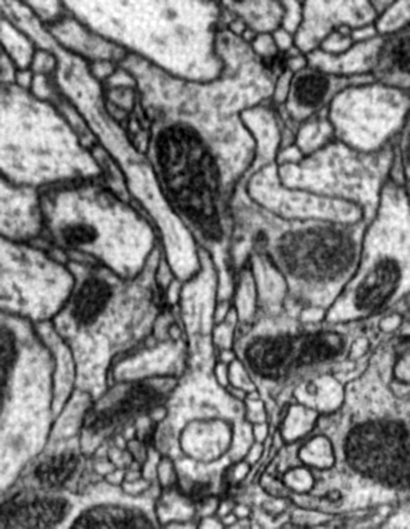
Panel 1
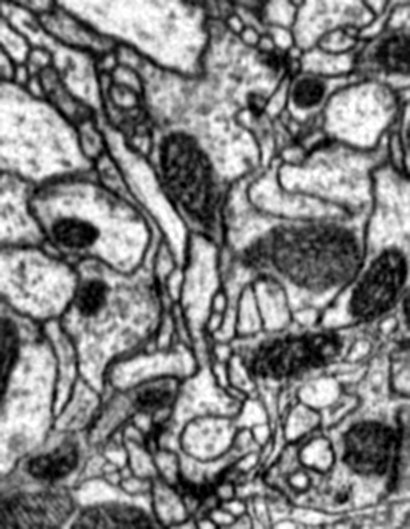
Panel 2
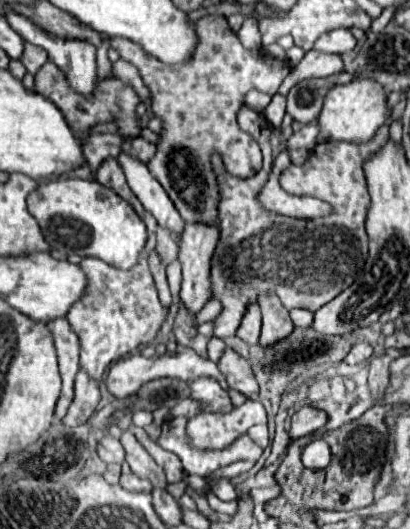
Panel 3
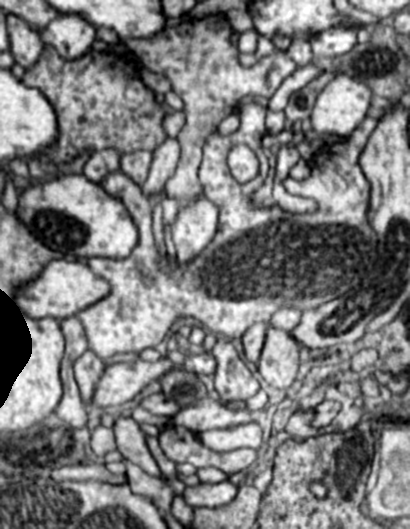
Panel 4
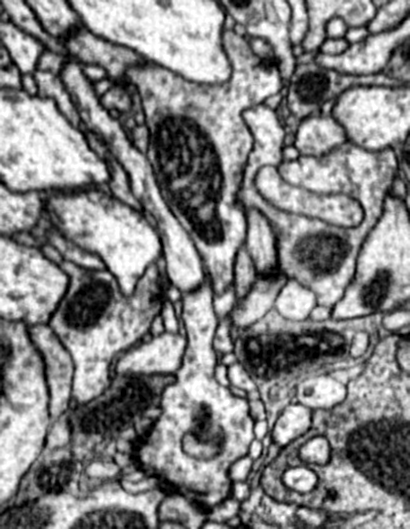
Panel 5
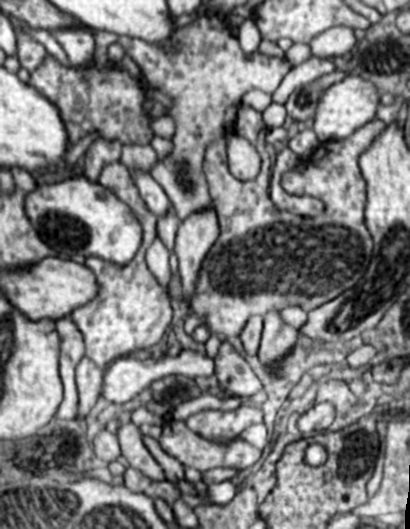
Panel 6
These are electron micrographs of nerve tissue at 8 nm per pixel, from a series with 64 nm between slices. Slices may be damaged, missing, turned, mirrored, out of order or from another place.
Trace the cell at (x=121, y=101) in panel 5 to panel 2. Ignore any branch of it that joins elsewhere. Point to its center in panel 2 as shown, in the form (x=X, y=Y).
(x=125, y=99)

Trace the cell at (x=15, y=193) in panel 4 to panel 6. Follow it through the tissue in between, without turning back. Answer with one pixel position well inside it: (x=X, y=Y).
(x=7, y=185)

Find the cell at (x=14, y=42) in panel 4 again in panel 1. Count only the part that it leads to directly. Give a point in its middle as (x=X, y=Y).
(x=44, y=63)

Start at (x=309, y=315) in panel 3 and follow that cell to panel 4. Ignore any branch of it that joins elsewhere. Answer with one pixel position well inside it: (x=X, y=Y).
(x=287, y=318)

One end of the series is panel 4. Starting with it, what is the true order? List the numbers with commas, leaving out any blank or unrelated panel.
4, 6, 3, 2, 1, 5

